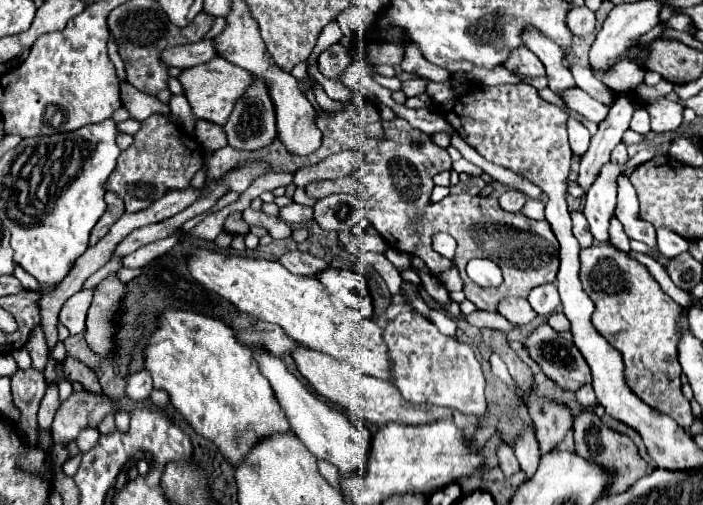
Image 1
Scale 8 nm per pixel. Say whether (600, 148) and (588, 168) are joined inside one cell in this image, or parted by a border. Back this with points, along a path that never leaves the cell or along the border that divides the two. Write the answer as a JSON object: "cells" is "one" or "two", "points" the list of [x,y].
{"cells":"one","points":[[595,165]]}

